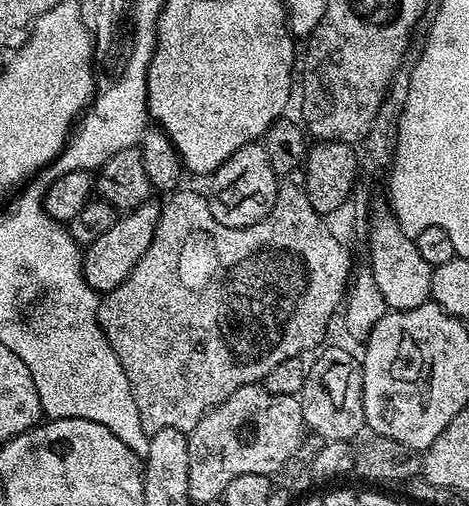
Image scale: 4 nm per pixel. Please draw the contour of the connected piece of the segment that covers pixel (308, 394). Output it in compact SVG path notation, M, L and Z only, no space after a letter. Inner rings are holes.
M328 347L305 372L305 384L299 394L305 425L317 439L320 438L318 440L353 441L360 431L366 430L361 364L356 354L353 356L341 347Z

